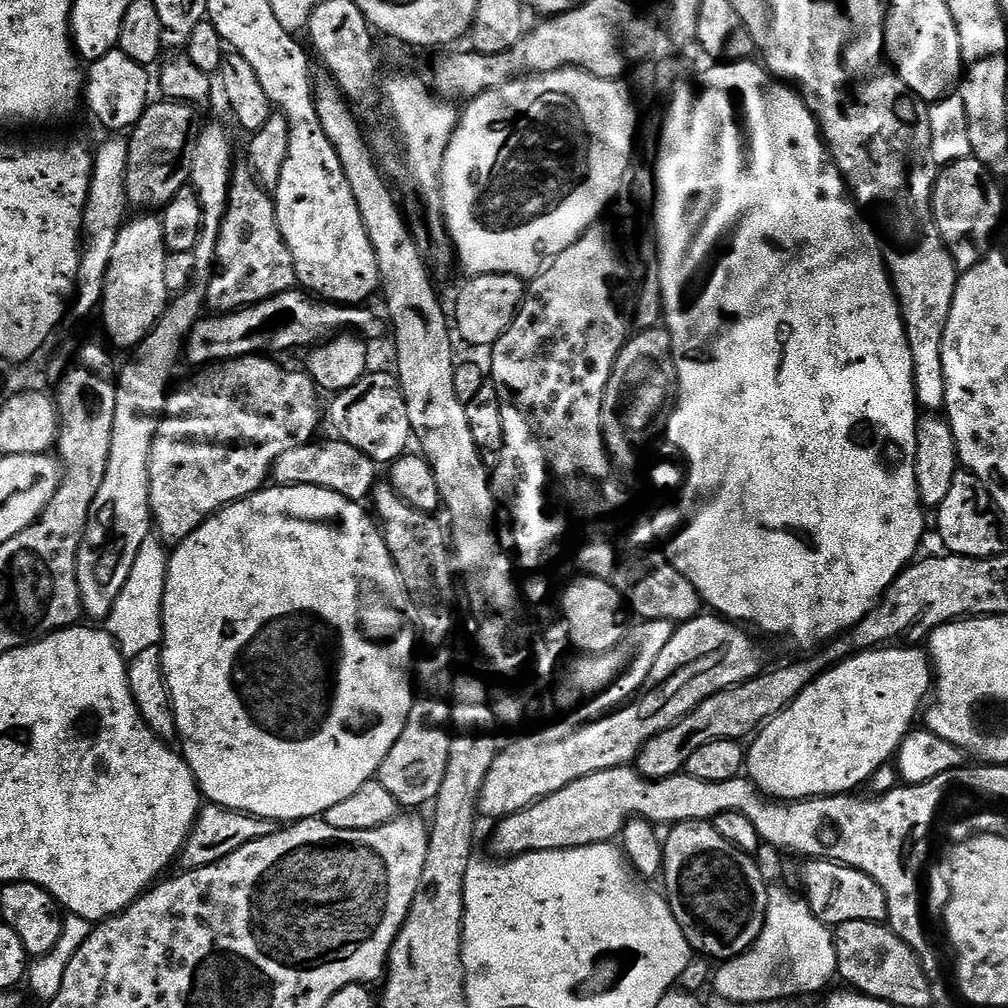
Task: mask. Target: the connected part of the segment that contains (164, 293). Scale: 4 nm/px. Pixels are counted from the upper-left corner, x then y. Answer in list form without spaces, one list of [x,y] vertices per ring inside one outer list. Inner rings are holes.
[[[156,214],[137,216],[140,216],[137,220],[129,219],[120,229],[104,283],[104,328],[112,339],[113,349],[139,346],[164,317],[170,303],[168,272],[164,269],[170,253],[164,244],[161,217]]]

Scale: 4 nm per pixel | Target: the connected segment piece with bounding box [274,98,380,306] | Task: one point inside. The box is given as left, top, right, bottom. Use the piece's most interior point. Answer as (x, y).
(319, 219)

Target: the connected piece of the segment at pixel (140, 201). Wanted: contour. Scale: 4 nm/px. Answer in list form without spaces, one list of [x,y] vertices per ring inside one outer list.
[[[157,101],[149,103],[127,139],[127,200],[133,209],[140,208],[136,210],[144,212],[164,209],[181,189],[187,187],[192,175],[189,150],[195,129],[195,107],[180,101]]]

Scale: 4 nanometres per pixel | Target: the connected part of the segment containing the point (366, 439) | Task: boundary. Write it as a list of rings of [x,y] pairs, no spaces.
[[[391,371],[365,372],[354,386],[335,393],[331,397],[332,405],[326,408],[326,420],[332,423],[335,439],[362,450],[377,465],[387,466],[399,456],[409,451],[408,443],[414,437],[410,426],[410,414],[406,410],[406,398],[400,389],[400,381]]]

